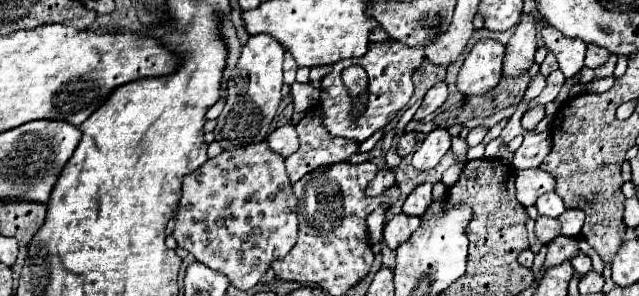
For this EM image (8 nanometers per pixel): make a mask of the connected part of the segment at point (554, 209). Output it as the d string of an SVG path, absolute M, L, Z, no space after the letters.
M552 191L552 193L544 193L542 197L538 197L536 209L538 209L540 215L546 215L546 217L560 217L566 207L564 207L564 201Z

